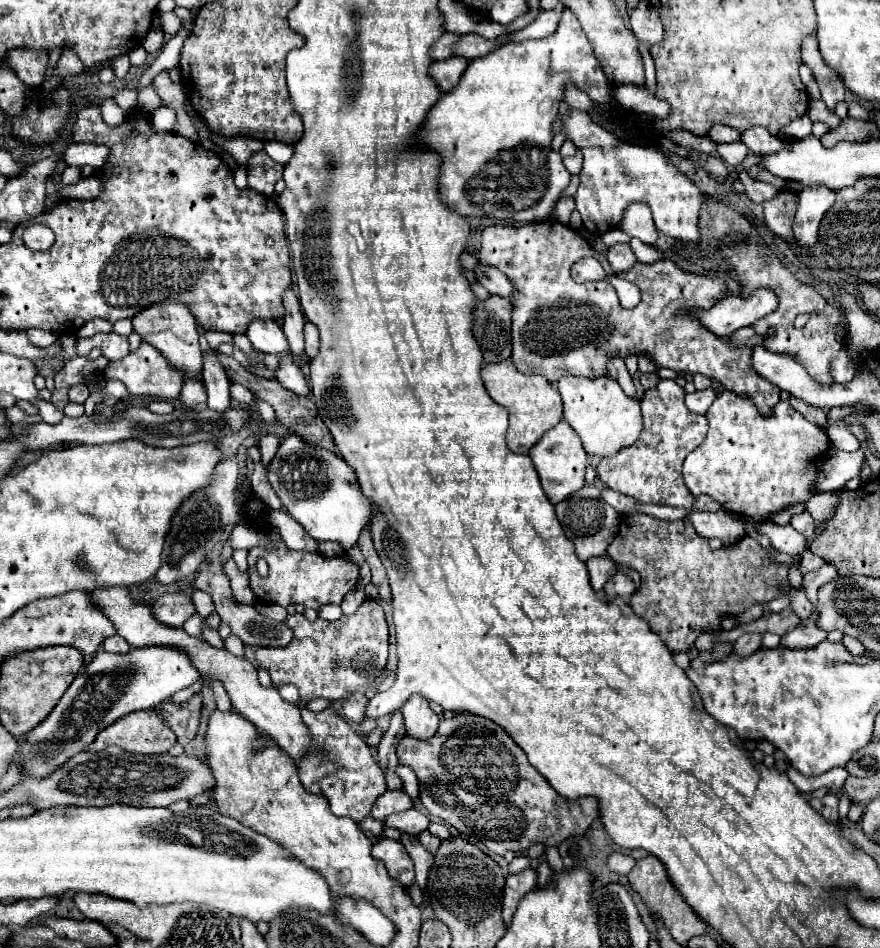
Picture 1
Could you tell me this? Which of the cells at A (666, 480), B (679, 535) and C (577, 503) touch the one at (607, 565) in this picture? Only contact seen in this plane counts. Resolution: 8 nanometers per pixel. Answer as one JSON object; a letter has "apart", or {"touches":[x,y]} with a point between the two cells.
{"A":"apart","B":{"touches":[611,559]},"C":{"touches":[595,557]}}

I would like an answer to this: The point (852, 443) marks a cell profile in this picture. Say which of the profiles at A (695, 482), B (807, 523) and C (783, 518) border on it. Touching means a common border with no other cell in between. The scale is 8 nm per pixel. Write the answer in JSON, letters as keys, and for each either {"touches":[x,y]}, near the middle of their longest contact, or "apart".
{"A":{"touches":[828,437]},"B":"apart","C":"apart"}

